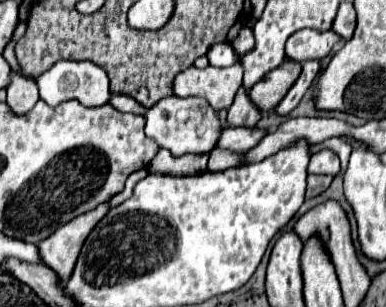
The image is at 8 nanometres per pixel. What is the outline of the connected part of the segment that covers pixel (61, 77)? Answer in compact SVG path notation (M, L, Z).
M60 60L54 64L48 72L36 78L36 84L40 88L40 98L48 102L52 108L60 106L66 100L80 100L82 104L106 104L110 100L110 88L108 88L108 76L106 72L96 66L94 62L76 62L76 60Z

